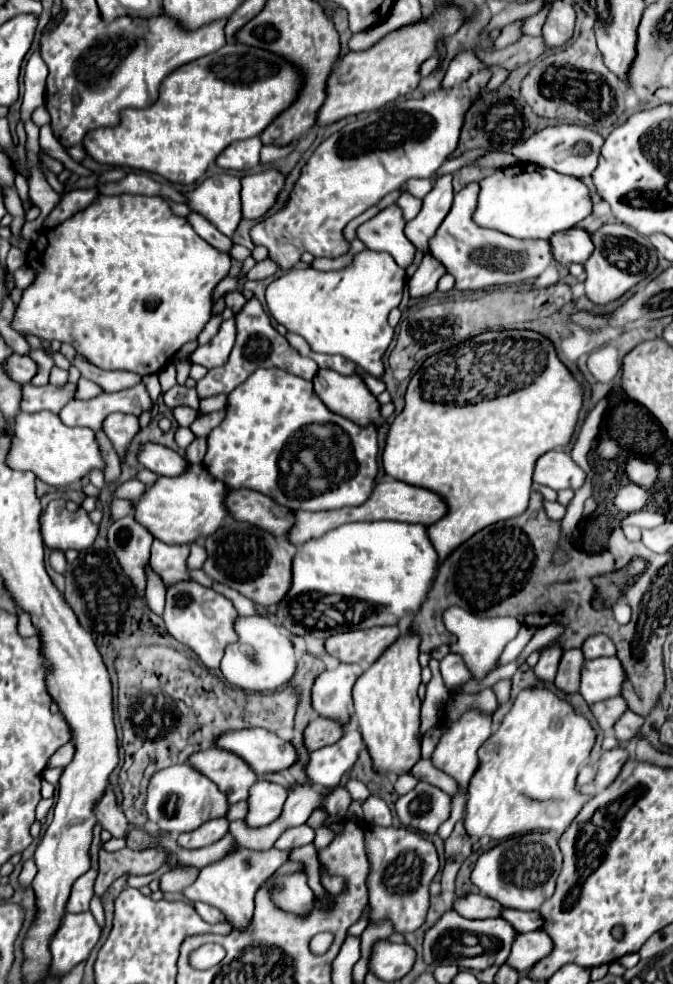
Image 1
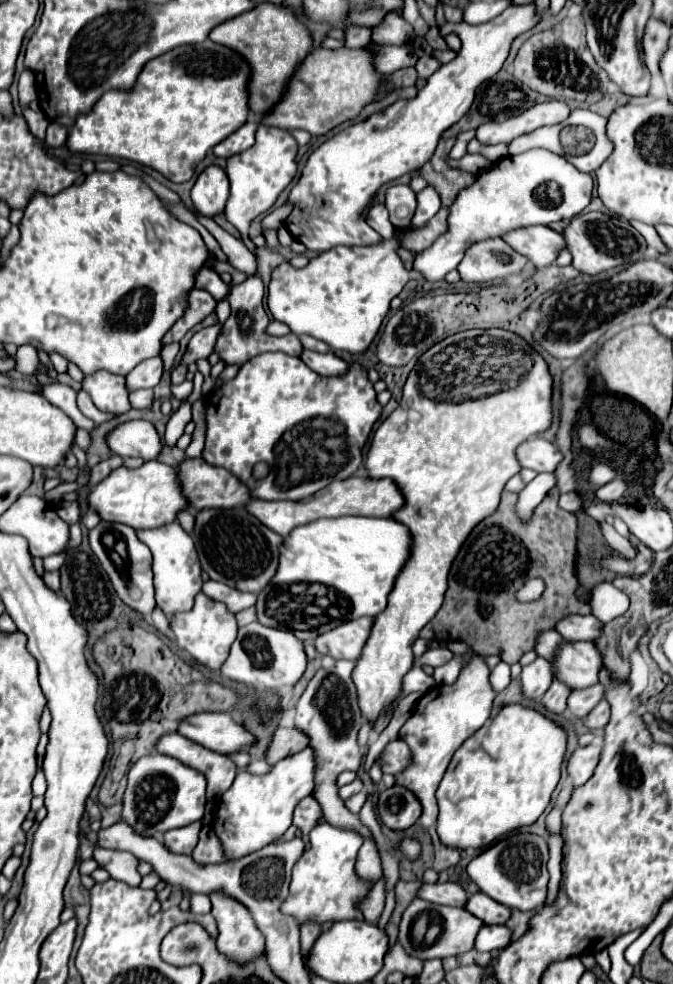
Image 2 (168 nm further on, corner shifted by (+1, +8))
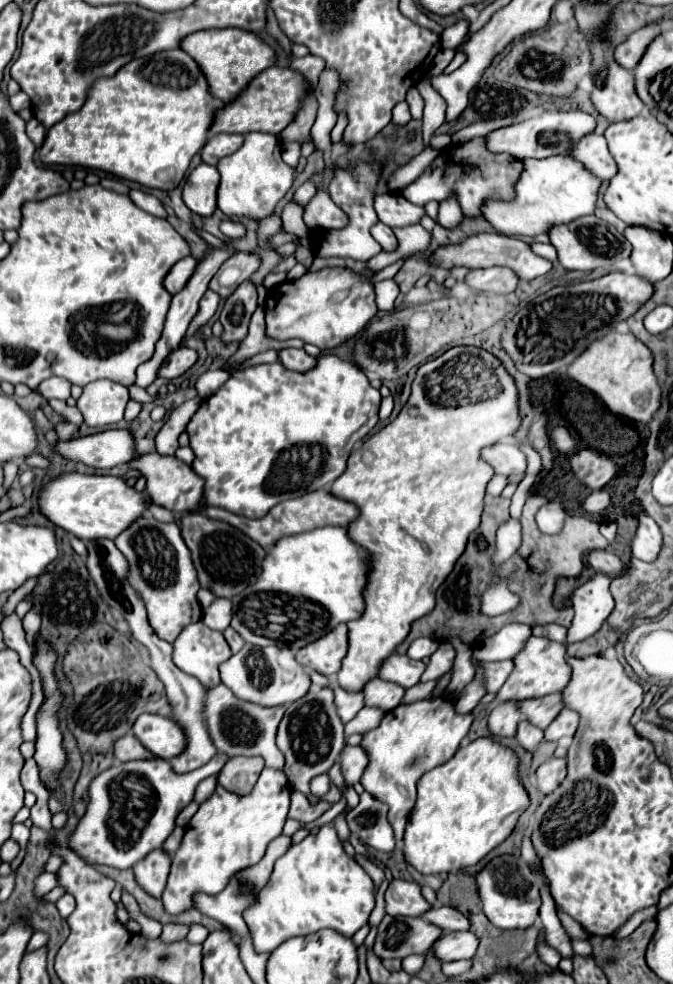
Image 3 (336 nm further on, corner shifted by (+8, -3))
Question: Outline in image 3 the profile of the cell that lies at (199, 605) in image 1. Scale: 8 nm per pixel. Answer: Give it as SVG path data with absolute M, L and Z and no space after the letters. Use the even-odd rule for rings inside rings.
M202 621L190 623L174 641L174 663L196 677L204 687L220 683L218 665L230 659L232 651L220 631L208 629Z

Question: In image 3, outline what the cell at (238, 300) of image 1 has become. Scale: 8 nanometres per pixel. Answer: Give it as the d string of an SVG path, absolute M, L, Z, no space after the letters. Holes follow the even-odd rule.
M186 257L184 261L178 261L178 263L170 269L168 277L164 279L164 287L166 287L172 295L176 295L178 291L182 291L184 285L190 281L192 273L196 271L196 265L198 265L198 261L196 261L194 257Z

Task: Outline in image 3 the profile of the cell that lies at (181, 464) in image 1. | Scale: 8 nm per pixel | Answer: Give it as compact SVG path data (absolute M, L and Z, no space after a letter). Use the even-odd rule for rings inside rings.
M106 429L82 439L66 443L60 441L54 449L68 459L96 469L126 467L132 459L136 459L134 435L128 429Z

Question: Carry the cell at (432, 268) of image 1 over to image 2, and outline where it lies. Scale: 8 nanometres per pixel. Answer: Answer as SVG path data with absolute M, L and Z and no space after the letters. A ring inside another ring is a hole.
M527 150L517 156L501 158L469 188L461 190L449 210L447 232L441 234L427 250L415 256L415 270L423 272L429 282L443 280L447 272L455 270L469 246L479 240L497 238L509 230L525 226L549 226L551 222L571 220L591 202L593 180L579 172L571 162L549 150ZM545 184L545 190L539 186ZM551 184L553 186L551 186ZM555 194L555 196L553 196Z

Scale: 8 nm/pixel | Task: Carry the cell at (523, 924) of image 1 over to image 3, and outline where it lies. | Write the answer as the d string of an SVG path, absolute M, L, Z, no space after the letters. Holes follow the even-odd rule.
M432 907L432 911L424 913L424 919L428 919L430 923L442 927L444 931L468 931L472 921L468 915L460 913L454 907Z

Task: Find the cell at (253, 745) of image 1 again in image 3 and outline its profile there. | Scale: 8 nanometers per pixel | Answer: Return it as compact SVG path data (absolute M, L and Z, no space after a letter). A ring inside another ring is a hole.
M140 715L134 727L134 735L150 749L156 757L170 759L186 751L188 737L174 719L160 715Z

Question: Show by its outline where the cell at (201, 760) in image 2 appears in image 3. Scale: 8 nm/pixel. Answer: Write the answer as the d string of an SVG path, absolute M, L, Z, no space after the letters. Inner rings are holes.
M134 735L122 737L116 741L116 759L118 761L134 761L134 759L156 759L154 753L150 753L140 741L136 741Z

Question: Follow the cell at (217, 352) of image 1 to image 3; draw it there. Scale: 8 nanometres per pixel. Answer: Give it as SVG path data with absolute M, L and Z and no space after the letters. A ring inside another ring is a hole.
M178 347L176 351L172 351L168 355L168 361L162 365L158 375L168 381L172 381L176 377L184 375L196 363L196 359L198 359L198 353L194 349L190 349L190 347Z

